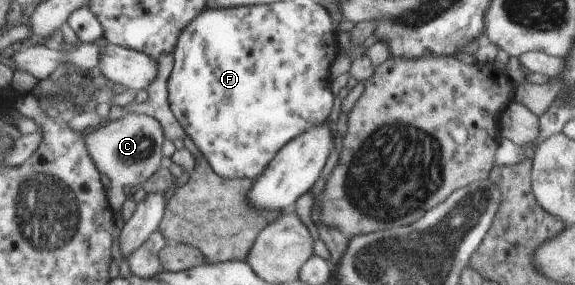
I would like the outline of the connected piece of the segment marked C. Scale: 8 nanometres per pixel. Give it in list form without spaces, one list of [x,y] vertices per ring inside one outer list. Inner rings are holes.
[[[125,113],[105,127],[98,128],[86,135],[85,143],[95,161],[99,173],[109,179],[111,185],[128,186],[137,189],[162,165],[166,133],[163,125],[154,117],[139,113]]]

